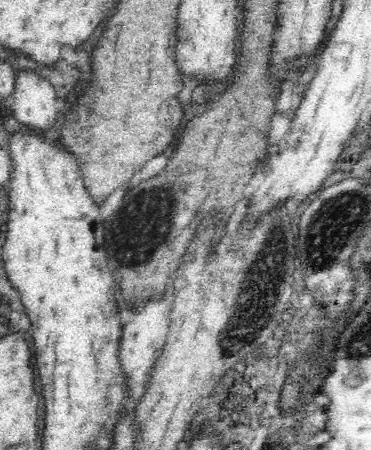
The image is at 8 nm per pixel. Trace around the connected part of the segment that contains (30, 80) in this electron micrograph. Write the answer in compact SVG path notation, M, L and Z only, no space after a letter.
M16 72L12 97L15 119L22 126L39 133L48 132L56 124L59 103L54 87L35 72Z

